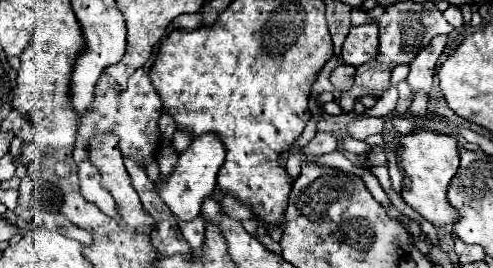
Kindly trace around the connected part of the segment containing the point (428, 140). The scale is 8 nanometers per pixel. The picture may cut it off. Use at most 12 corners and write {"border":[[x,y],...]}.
{"border":[[429,129],[401,135],[403,201],[437,229],[457,211],[447,187],[457,139]]}

